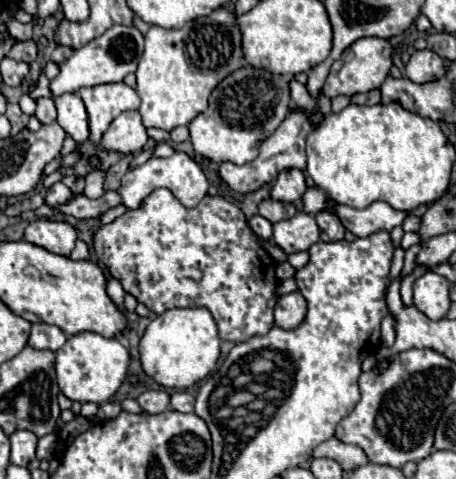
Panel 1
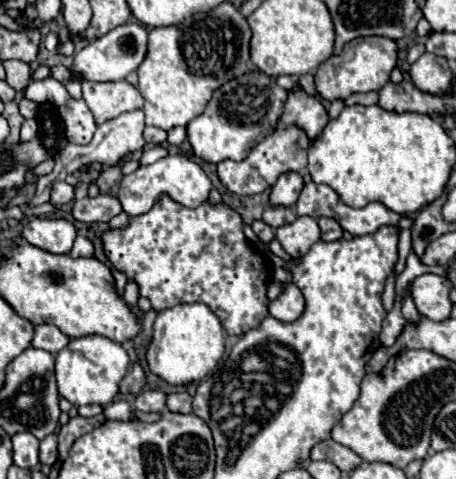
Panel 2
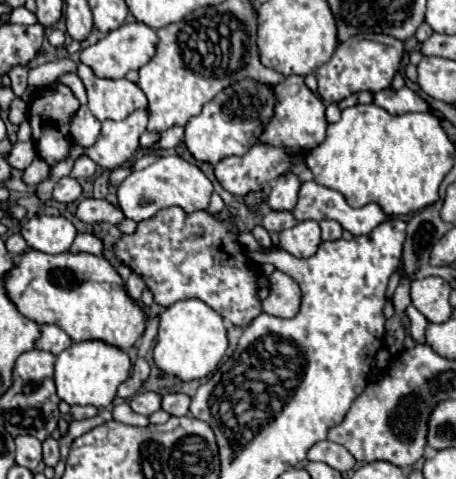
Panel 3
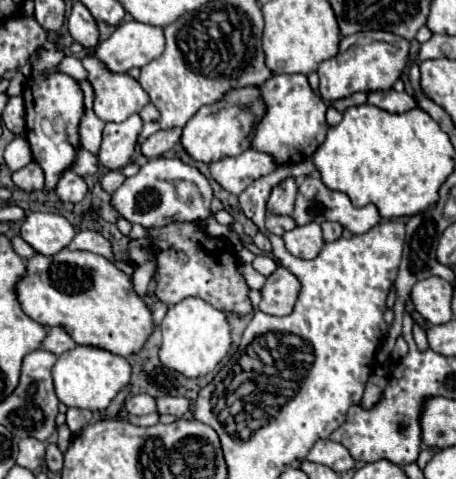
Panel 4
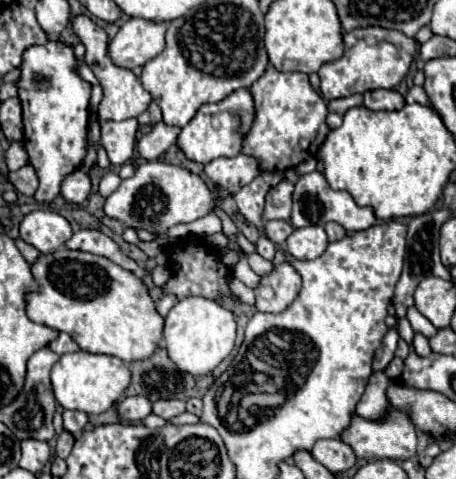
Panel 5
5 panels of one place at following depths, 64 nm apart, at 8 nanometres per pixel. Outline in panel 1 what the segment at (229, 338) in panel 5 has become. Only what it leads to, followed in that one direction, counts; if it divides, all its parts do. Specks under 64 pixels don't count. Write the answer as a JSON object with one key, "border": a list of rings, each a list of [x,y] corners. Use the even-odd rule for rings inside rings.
{"border":[[[172,308],[156,316],[138,342],[142,370],[164,388],[190,388],[210,374],[220,356],[216,322],[206,308]]]}

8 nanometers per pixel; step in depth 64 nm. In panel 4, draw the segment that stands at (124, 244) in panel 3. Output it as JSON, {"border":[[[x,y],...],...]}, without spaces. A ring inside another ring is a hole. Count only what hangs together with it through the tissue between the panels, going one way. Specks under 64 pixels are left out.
{"border":[[[200,220],[168,222],[160,228],[148,228],[146,238],[134,238],[128,242],[128,256],[136,266],[146,264],[148,260],[156,260],[156,298],[168,306],[188,296],[198,296],[212,304],[216,310],[228,314],[232,312],[244,316],[254,310],[248,298],[250,288],[238,270],[238,256],[224,238],[206,234]]]}

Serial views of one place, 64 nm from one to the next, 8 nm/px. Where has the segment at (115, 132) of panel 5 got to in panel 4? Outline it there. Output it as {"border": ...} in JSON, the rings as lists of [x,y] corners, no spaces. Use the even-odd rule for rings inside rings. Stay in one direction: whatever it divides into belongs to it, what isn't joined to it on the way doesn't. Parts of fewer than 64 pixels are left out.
{"border":[[[132,114],[124,122],[106,122],[102,132],[100,152],[96,154],[98,162],[108,170],[120,170],[130,164],[138,134],[142,130],[142,118]]]}

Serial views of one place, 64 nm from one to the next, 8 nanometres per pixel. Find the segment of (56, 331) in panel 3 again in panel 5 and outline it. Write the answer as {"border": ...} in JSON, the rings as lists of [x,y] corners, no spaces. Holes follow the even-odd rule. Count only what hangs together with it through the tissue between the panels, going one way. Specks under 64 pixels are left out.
{"border":[[[58,332],[58,336],[48,344],[48,348],[56,354],[66,354],[66,352],[76,352],[80,350],[78,344],[66,334],[66,332]]]}

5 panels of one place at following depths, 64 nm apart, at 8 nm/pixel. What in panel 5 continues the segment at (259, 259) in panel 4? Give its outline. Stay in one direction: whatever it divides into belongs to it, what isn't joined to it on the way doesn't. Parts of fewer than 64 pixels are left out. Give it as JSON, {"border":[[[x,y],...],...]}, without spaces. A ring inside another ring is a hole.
{"border":[[[248,254],[248,262],[250,262],[250,268],[252,268],[256,274],[260,274],[260,276],[270,274],[272,268],[274,268],[274,264],[272,264],[270,260],[262,258],[260,254]]]}

